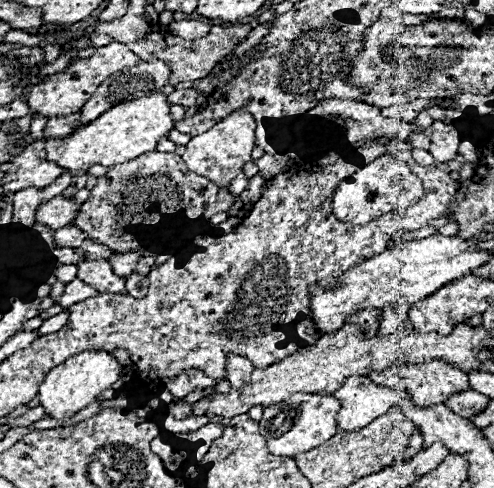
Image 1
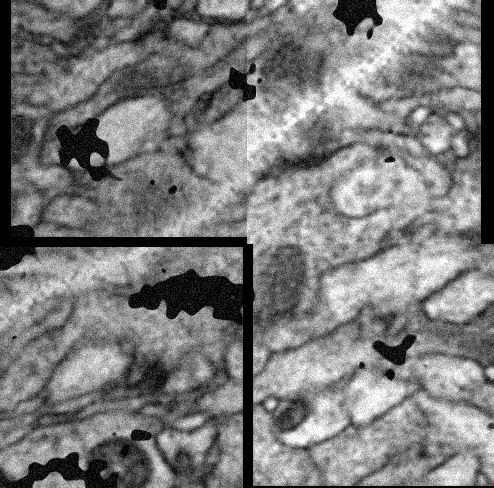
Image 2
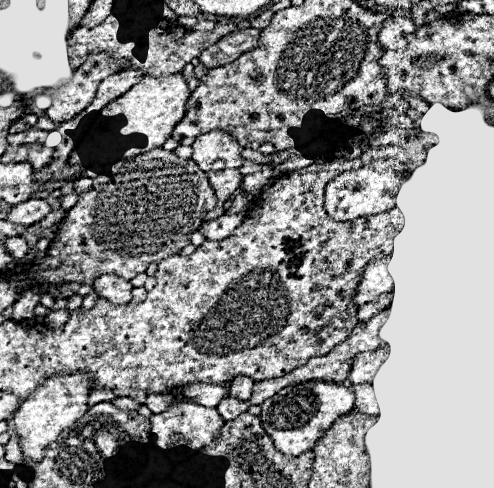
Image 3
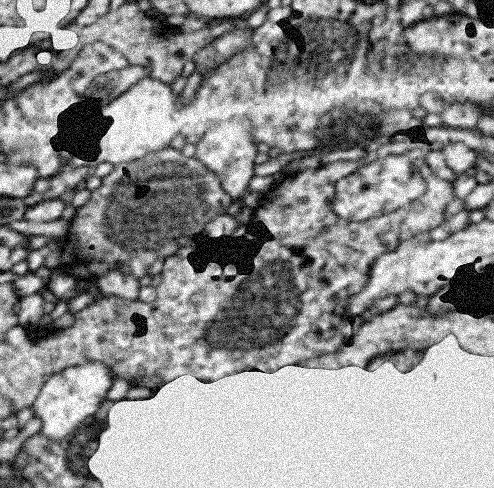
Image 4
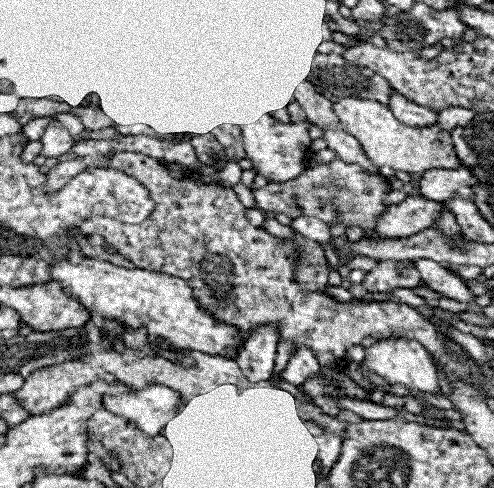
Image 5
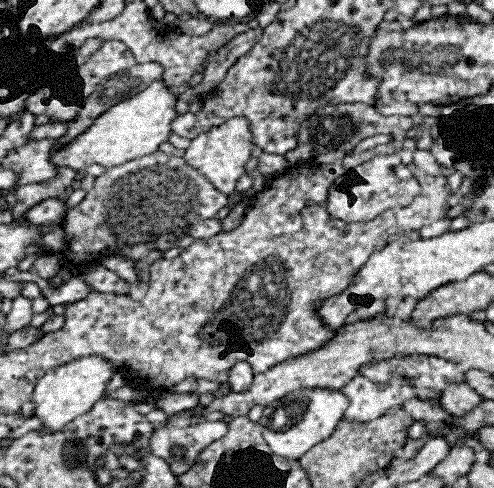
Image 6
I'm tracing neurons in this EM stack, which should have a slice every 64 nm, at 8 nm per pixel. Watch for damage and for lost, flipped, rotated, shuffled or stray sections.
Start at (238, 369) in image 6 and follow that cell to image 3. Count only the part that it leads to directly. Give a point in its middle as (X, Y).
(242, 386)

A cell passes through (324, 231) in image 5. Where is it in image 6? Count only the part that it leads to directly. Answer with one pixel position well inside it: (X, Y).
(211, 228)

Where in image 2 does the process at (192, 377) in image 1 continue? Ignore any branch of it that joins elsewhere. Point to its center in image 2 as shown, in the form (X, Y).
(195, 373)

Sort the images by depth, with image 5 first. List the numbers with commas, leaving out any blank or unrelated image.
5, 2, 1, 6, 4, 3

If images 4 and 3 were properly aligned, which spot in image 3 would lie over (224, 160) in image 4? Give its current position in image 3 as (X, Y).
(215, 161)

